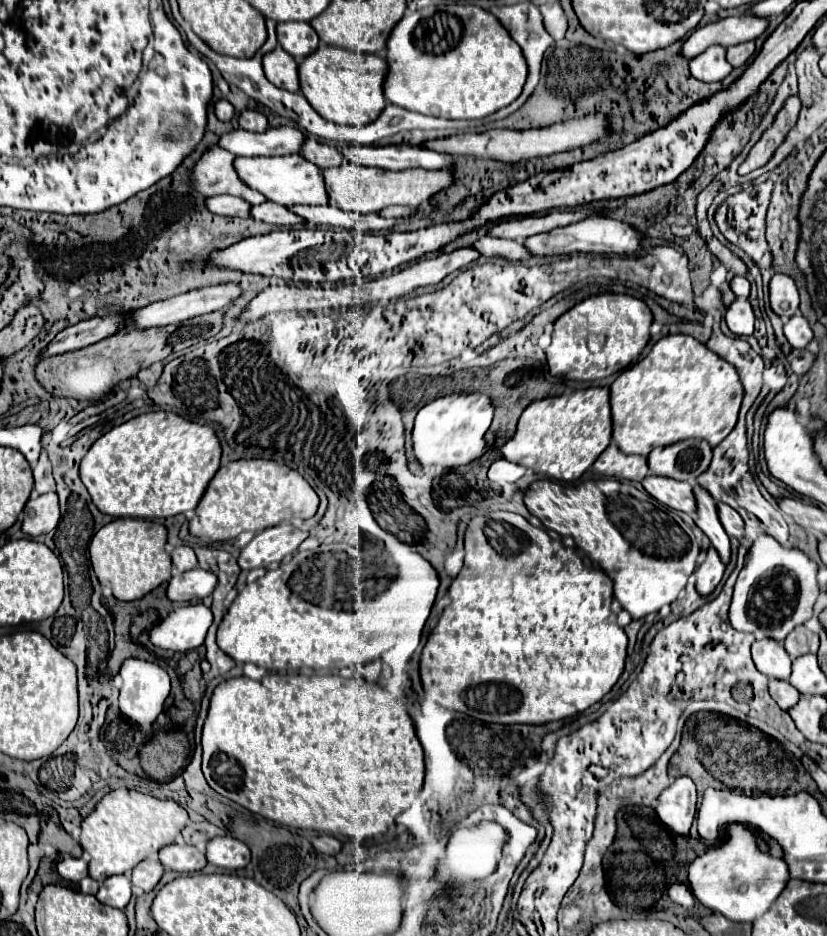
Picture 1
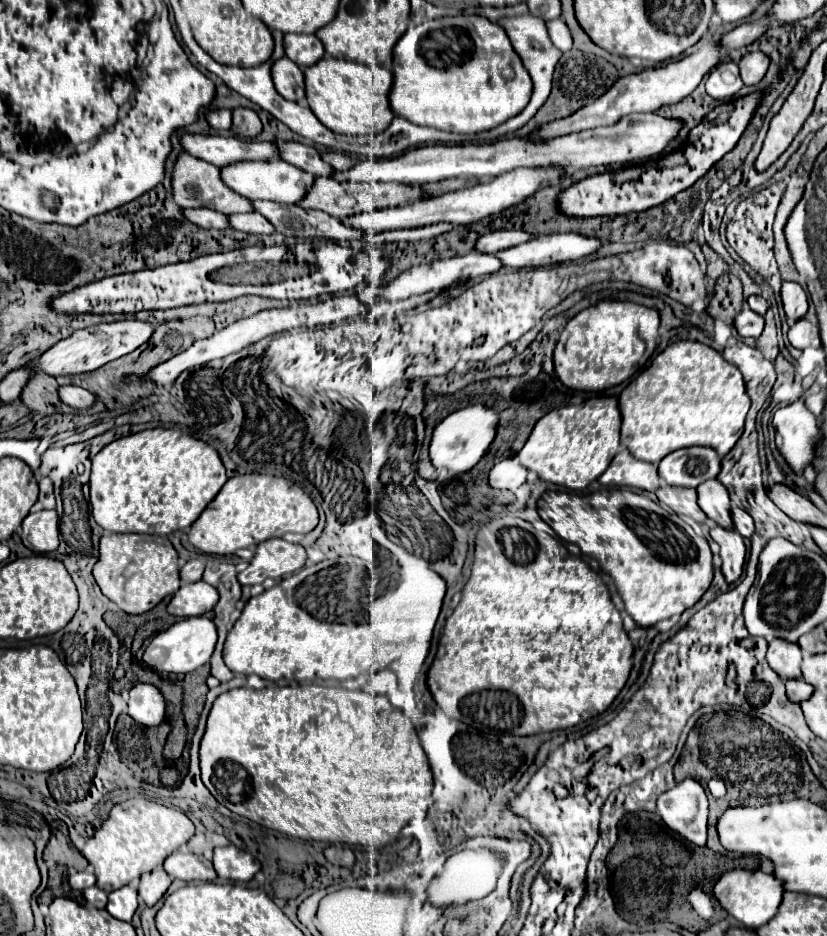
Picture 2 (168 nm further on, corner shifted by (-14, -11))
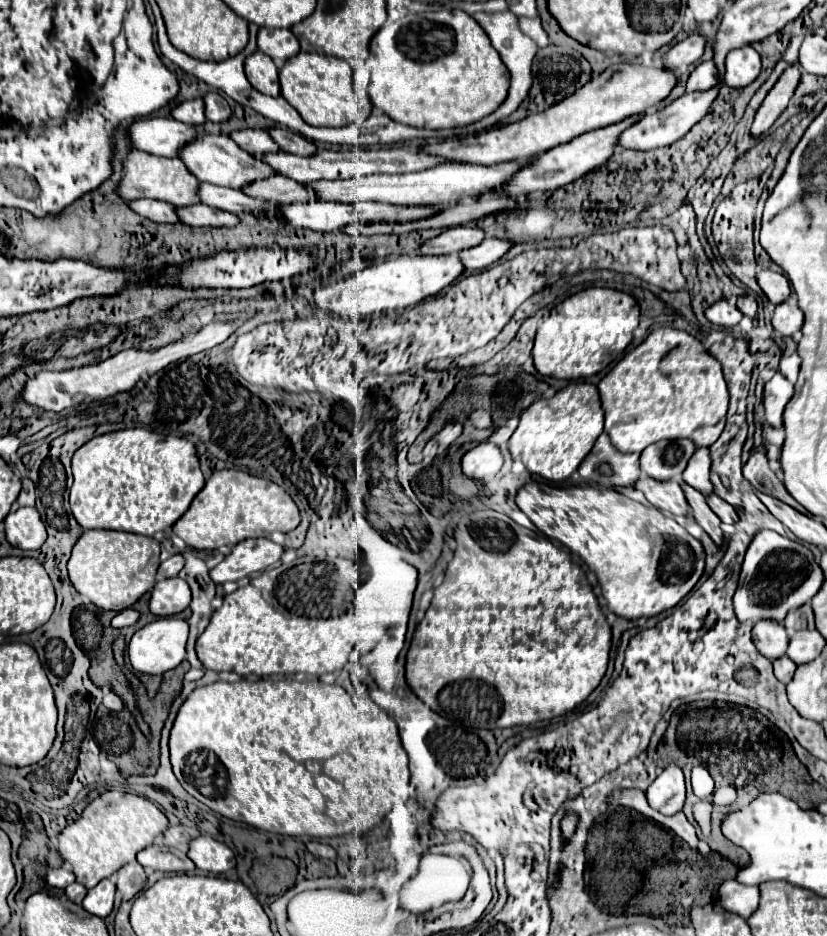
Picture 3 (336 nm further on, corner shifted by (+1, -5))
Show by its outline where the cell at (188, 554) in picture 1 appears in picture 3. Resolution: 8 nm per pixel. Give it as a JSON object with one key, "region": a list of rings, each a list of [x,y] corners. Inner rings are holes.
{"region":[[[175,554],[175,556],[171,556],[169,560],[161,562],[161,566],[159,566],[159,576],[161,576],[161,578],[177,576],[179,570],[183,568],[183,564],[185,564],[185,558],[183,558],[181,554]]]}

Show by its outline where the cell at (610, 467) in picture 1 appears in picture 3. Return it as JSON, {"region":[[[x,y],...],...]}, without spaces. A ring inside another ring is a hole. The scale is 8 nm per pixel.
{"region":[[[601,434],[593,450],[585,456],[579,470],[581,478],[607,486],[633,486],[639,480],[639,454],[623,454],[615,450],[607,434]]]}

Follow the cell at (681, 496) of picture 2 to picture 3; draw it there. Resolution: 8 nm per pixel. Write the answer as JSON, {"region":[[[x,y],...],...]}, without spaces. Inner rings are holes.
{"region":[[[641,478],[635,484],[637,490],[645,494],[645,498],[659,510],[671,512],[671,514],[687,514],[689,504],[685,498],[685,492],[679,482],[669,480],[669,482],[657,482],[653,478]]]}

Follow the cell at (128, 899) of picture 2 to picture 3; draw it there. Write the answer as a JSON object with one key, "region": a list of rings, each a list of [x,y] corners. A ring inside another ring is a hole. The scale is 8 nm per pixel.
{"region":[[[101,880],[95,888],[91,888],[83,900],[83,908],[99,918],[107,918],[113,910],[115,900],[115,884],[113,880]]]}

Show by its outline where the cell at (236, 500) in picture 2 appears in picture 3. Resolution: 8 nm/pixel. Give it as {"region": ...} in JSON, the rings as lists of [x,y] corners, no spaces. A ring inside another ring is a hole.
{"region":[[[219,470],[205,482],[205,488],[193,498],[189,510],[173,524],[173,532],[197,550],[235,546],[245,538],[269,536],[273,530],[291,532],[301,522],[293,498],[275,482],[253,476],[243,470]]]}

